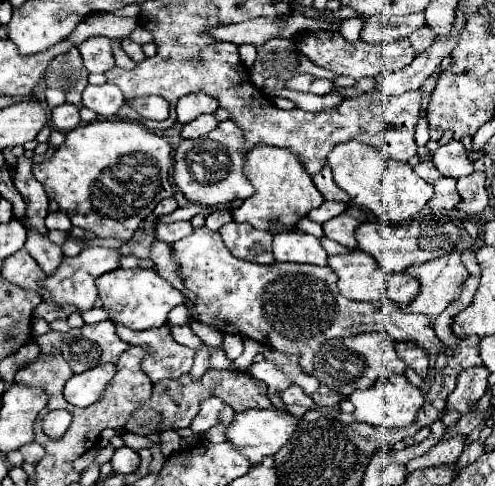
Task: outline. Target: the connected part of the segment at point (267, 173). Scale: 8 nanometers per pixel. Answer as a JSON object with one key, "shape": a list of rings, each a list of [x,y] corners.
{"shape":[[[267,145],[255,147],[245,161],[245,177],[255,187],[255,193],[245,199],[239,209],[233,209],[231,215],[235,223],[251,223],[255,229],[279,233],[287,227],[295,227],[311,209],[317,209],[323,203],[323,197],[313,185],[311,177],[285,149]]]}

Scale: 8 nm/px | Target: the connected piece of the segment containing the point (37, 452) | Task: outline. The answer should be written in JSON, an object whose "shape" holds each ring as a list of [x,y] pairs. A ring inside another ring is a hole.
{"shape":[[[35,441],[33,443],[29,443],[29,445],[23,445],[23,447],[19,447],[19,451],[21,451],[21,455],[23,455],[23,459],[27,461],[27,463],[37,463],[37,461],[41,461],[41,457],[43,457],[43,453],[45,453],[45,449],[41,447],[41,445],[37,445]]]}

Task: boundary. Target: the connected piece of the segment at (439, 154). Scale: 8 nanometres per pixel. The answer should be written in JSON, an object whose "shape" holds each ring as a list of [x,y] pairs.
{"shape":[[[451,139],[447,145],[441,145],[437,151],[433,151],[431,161],[445,177],[459,179],[473,173],[473,161],[467,159],[467,151],[463,143],[455,139]]]}

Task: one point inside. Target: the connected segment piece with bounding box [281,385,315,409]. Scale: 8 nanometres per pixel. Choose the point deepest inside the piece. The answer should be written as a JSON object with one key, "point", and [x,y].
{"point":[294,395]}

